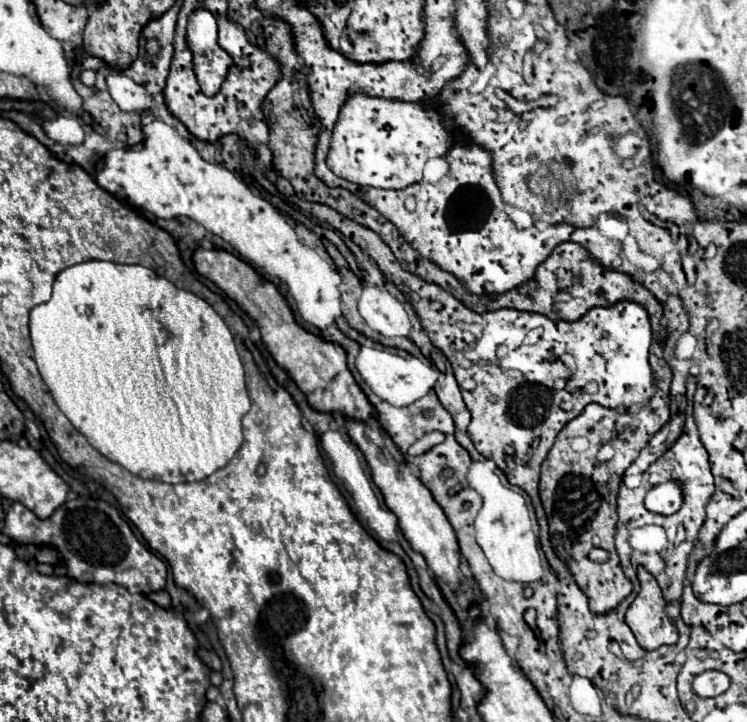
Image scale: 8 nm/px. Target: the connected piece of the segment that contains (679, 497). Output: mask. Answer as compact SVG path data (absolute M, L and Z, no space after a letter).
M677 482L653 486L645 496L645 508L653 514L675 514L683 504L683 488Z

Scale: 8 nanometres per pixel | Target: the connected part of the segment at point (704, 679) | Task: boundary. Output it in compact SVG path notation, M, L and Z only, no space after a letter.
M707 670L699 676L695 676L693 692L703 698L713 698L713 696L723 694L729 688L729 684L731 684L731 680L727 674L717 672L717 670Z

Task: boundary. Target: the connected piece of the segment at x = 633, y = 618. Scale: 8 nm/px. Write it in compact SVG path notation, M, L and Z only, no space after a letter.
M637 568L637 576L641 590L629 606L625 620L633 630L639 646L643 650L655 650L663 644L675 644L677 628L665 614L665 600L657 580L645 568Z

